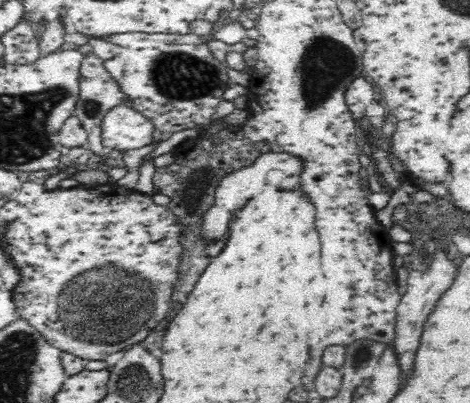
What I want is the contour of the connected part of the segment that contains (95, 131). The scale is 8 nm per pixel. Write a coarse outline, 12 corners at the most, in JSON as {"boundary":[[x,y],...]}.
{"boundary":[[94,52],[79,67],[74,113],[88,134],[87,149],[101,158],[102,120],[130,100]]}

